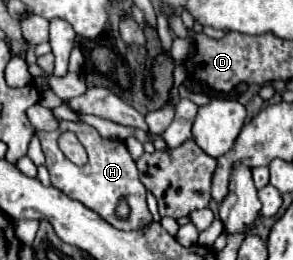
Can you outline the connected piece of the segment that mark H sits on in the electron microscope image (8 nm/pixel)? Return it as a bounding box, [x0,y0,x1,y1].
[37,121,153,231]

